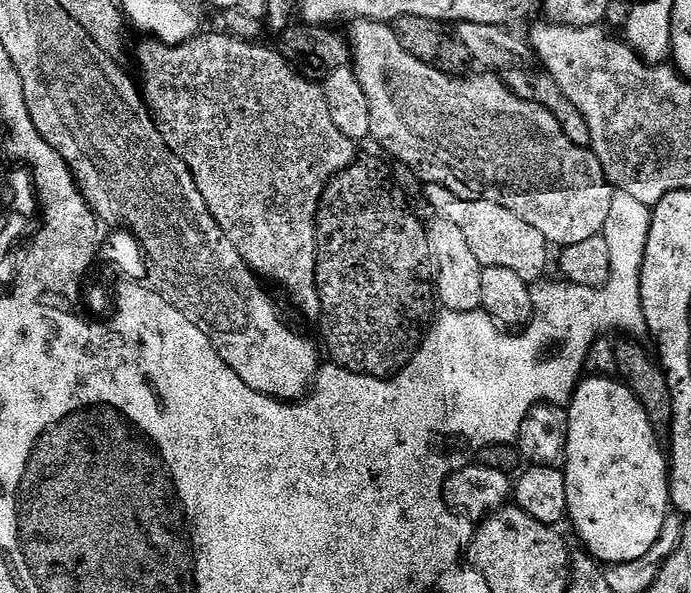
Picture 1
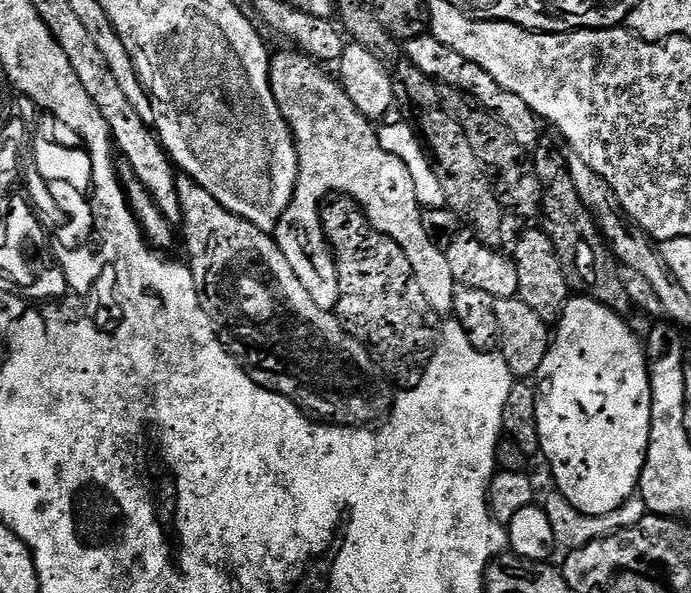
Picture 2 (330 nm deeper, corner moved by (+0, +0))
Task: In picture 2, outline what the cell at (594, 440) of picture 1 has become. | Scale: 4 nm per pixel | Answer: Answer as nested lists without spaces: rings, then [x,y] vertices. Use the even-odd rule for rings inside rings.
[[[576,294],[568,300],[559,313],[558,323],[554,328],[554,335],[548,345],[546,358],[542,358],[542,366],[534,377],[536,390],[536,405],[538,406],[538,438],[540,439],[540,452],[546,463],[552,467],[552,476],[556,479],[555,491],[560,492],[578,510],[587,516],[601,516],[610,514],[610,510],[618,510],[632,496],[637,495],[640,487],[640,475],[644,463],[648,461],[648,443],[650,442],[650,414],[652,413],[652,391],[648,377],[648,357],[645,345],[632,333],[630,325],[624,321],[625,317],[619,312],[610,310],[602,302],[593,300],[590,296]]]

